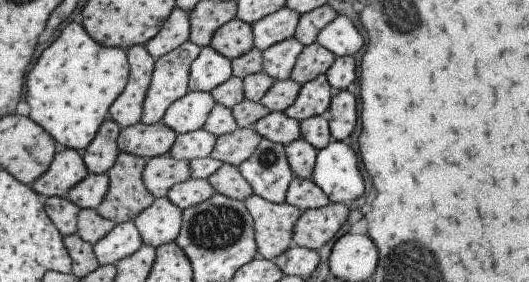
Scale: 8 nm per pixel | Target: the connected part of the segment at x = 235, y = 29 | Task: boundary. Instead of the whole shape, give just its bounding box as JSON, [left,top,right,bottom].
[207,18,252,60]

